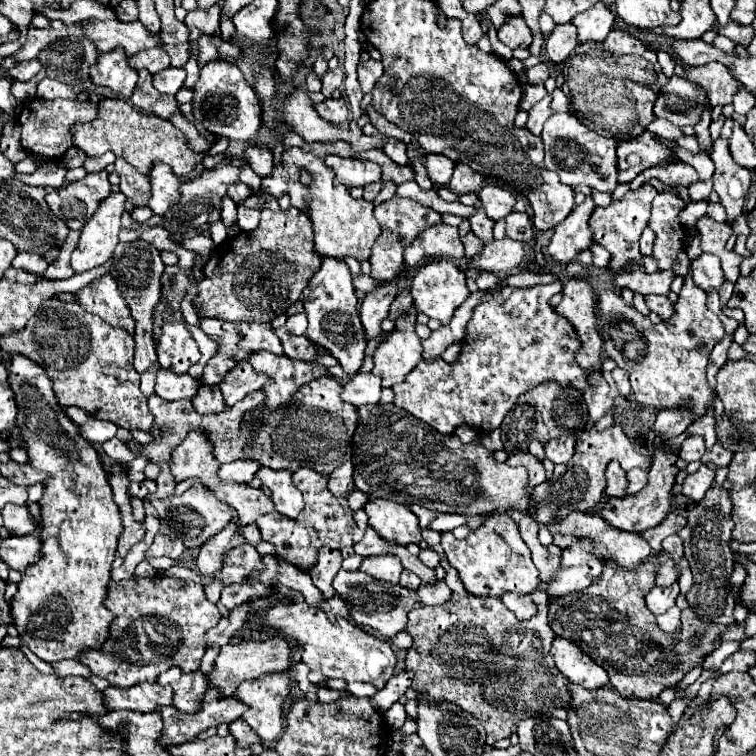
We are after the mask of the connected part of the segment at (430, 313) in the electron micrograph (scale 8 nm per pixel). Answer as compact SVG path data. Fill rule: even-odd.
M439 257L423 267L419 267L411 279L411 295L417 303L417 311L425 313L431 319L441 321L441 325L449 323L455 309L469 297L469 289L465 285L465 273L447 257Z

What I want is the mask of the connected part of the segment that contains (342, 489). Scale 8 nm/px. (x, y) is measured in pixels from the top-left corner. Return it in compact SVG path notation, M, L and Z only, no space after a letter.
M347 461L341 467L337 467L337 471L333 471L329 475L329 491L337 497L347 499L351 491L355 491L355 483L353 483L353 463Z

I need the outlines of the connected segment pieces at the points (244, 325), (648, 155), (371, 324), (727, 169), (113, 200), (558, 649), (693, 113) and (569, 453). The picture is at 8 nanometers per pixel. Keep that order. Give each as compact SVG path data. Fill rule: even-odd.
M201 319L201 329L207 335L217 335L221 337L221 351L215 353L215 357L211 357L205 365L203 371L203 383L205 385L217 385L221 381L221 375L225 375L225 371L233 369L249 351L269 351L273 355L283 355L283 345L279 341L279 337L275 335L271 323L247 323L247 321L221 321L221 319Z
M643 131L637 139L621 141L617 145L619 157L619 179L621 183L631 183L641 171L661 165L661 163L681 163L679 155L663 145L655 133Z
M393 279L391 283L379 287L377 291L369 293L363 299L359 315L361 315L363 329L365 329L365 341L371 341L383 333L381 323L383 319L389 317L389 305L393 303L395 295L397 295L397 281Z
M717 139L713 143L711 159L715 163L715 175L713 175L713 187L715 193L721 199L721 205L727 211L727 223L733 227L735 219L743 215L745 197L749 191L749 171L743 167L737 167L729 155L727 139Z
M111 193L105 197L93 217L85 223L81 231L81 239L77 249L71 255L73 271L89 271L93 267L103 265L113 257L115 247L119 243L121 231L121 215L125 213L125 195Z
M555 637L551 655L555 659L557 669L571 681L585 689L599 689L609 685L609 675L603 667L593 663L589 655L585 655L573 641Z
M673 75L669 83L661 87L655 103L655 115L671 121L677 127L693 127L705 109L711 109L707 91L697 83L689 83L677 75Z
M573 437L555 439L553 443L545 445L547 459L553 463L567 463L573 457L573 451L575 451L575 439Z

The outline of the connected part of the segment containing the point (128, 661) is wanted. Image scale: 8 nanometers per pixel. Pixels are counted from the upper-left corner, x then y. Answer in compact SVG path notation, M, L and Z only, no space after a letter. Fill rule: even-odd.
M133 577L121 583L111 581L105 607L115 615L109 627L109 637L101 649L83 651L79 655L79 661L87 665L93 675L107 679L113 687L133 687L143 681L155 683L157 675L173 665L179 665L183 671L197 671L201 657L205 653L205 635L221 619L217 605L205 597L201 583L171 577L147 577L147 579Z

